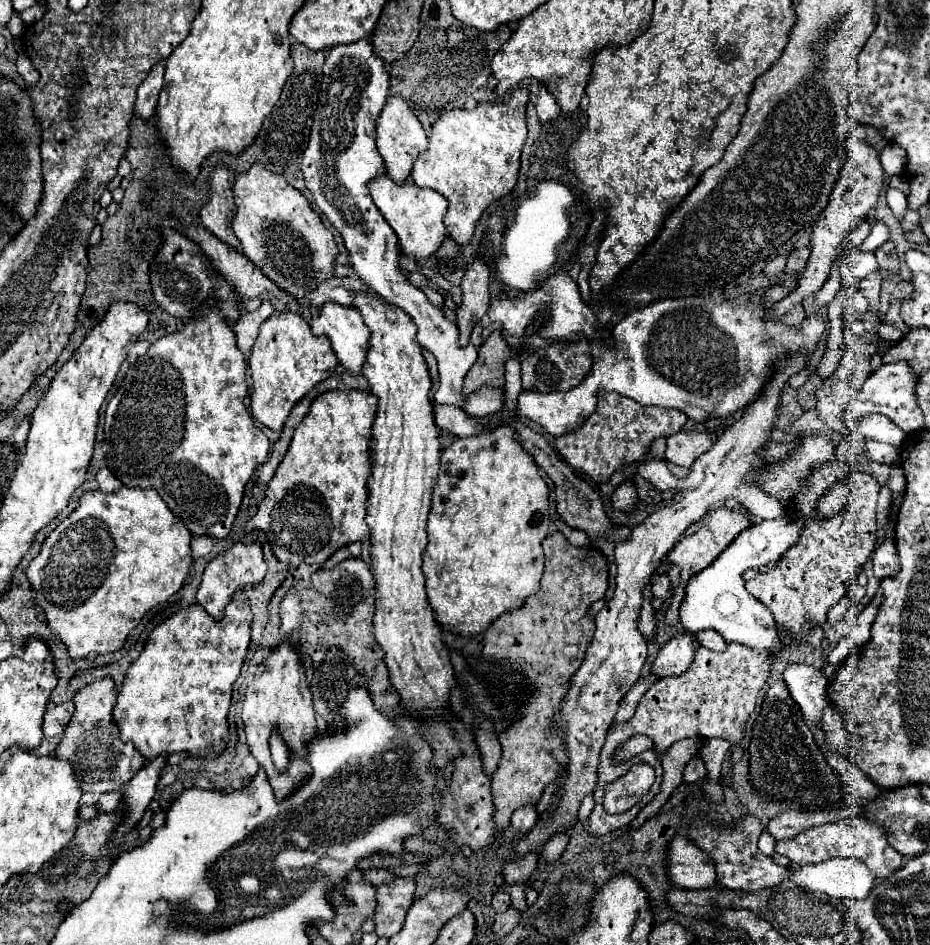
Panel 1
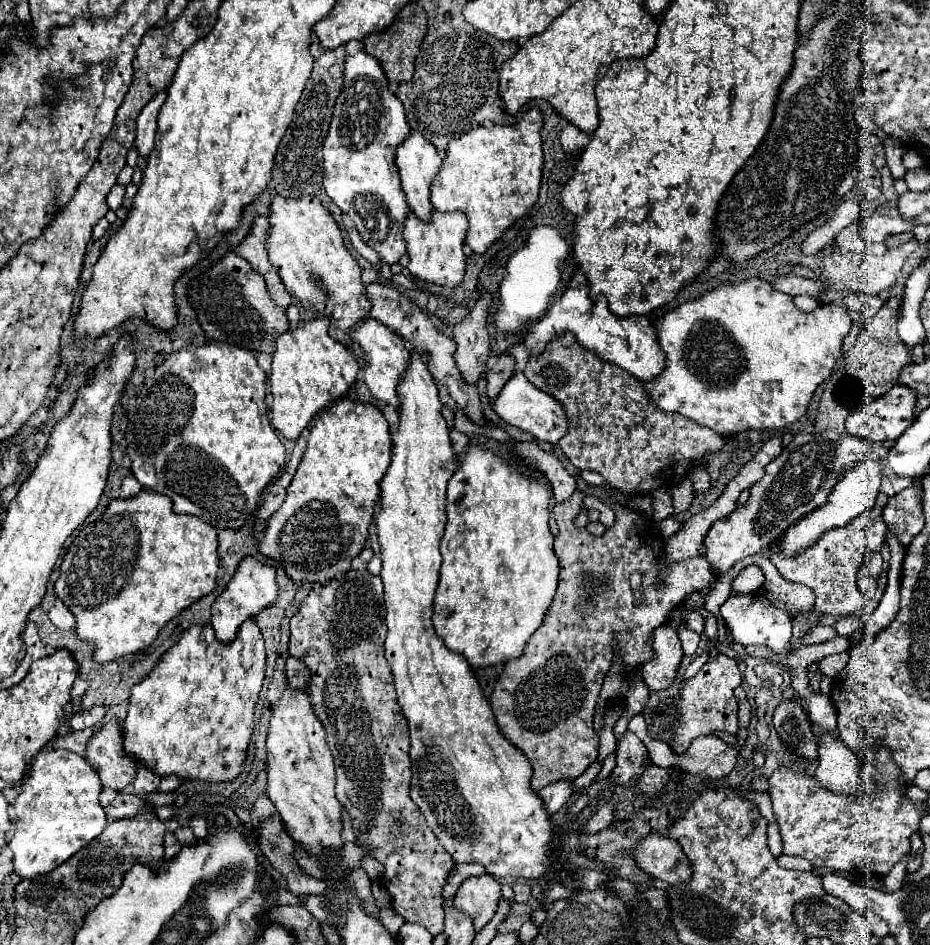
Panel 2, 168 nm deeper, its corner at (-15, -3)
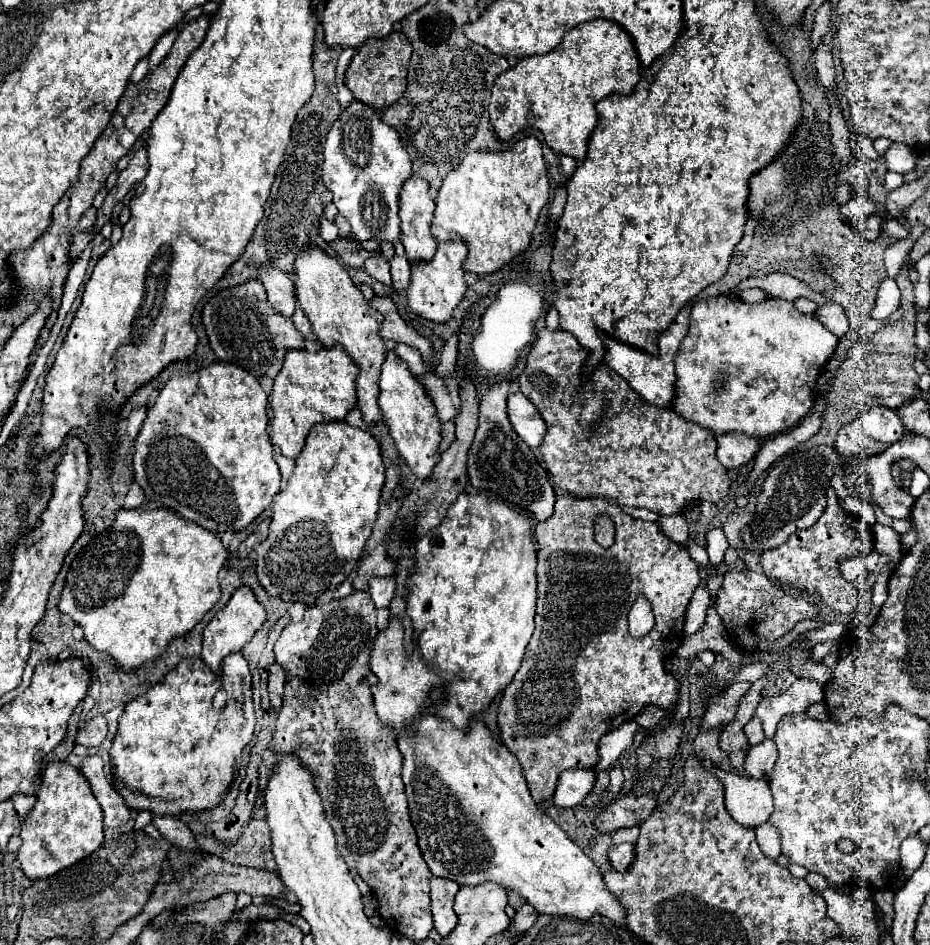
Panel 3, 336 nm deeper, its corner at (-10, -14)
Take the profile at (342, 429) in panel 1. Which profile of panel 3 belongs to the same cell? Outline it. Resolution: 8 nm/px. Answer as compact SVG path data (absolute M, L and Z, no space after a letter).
M346 422L314 424L306 436L306 446L296 458L296 468L288 478L286 488L278 492L272 504L272 522L268 538L254 546L256 552L256 576L262 588L280 600L302 602L306 606L328 602L328 594L334 592L358 566L366 540L372 534L376 512L380 506L380 494L384 486L384 462L380 446L370 432L348 426Z

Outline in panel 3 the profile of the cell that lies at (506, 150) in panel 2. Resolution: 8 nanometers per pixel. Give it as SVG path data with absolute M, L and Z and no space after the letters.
M534 136L518 140L508 152L470 152L462 164L444 178L436 196L436 210L430 232L438 242L462 240L468 246L468 258L464 262L466 272L478 276L494 274L530 246L532 230L540 210L548 204L548 188L550 184L542 158L542 146Z

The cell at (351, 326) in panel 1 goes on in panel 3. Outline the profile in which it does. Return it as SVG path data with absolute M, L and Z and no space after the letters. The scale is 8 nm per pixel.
M392 350L386 356L386 362L382 366L380 374L380 398L378 404L384 414L384 422L390 428L390 434L396 442L396 448L404 462L410 466L412 474L420 480L428 480L432 474L432 468L436 466L440 454L438 446L442 440L442 426L436 412L436 406L424 392L424 388L416 382L412 372L408 370L406 362L402 362Z

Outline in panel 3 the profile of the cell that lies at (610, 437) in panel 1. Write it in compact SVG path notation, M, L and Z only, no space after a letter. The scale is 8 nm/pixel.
M542 328L518 378L520 392L532 400L548 428L540 444L540 454L554 488L578 498L612 498L622 506L648 508L660 516L674 516L704 502L718 502L730 492L730 478L720 460L716 460L716 440L708 428L676 416L672 410L648 404L606 364L600 364L588 376L588 382L578 382L582 380L584 360L586 350L570 332Z

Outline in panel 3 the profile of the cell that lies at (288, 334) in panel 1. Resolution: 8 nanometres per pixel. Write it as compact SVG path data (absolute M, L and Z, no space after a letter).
M338 344L334 348L320 348L318 352L288 352L270 396L270 406L274 410L272 444L284 456L296 458L302 452L306 434L314 424L344 420L356 406L356 378L358 366L344 348L338 348Z

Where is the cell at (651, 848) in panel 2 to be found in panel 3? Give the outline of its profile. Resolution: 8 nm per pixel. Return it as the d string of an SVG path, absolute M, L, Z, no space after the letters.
M618 844L618 846L612 846L610 852L608 852L608 862L618 872L628 870L628 866L630 866L632 860L634 860L634 848L632 848L632 844Z

